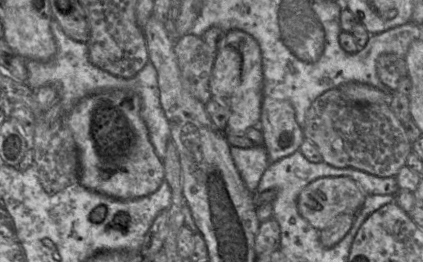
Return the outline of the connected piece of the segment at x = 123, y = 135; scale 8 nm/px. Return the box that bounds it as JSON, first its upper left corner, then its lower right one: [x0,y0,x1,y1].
[64,90,165,200]

